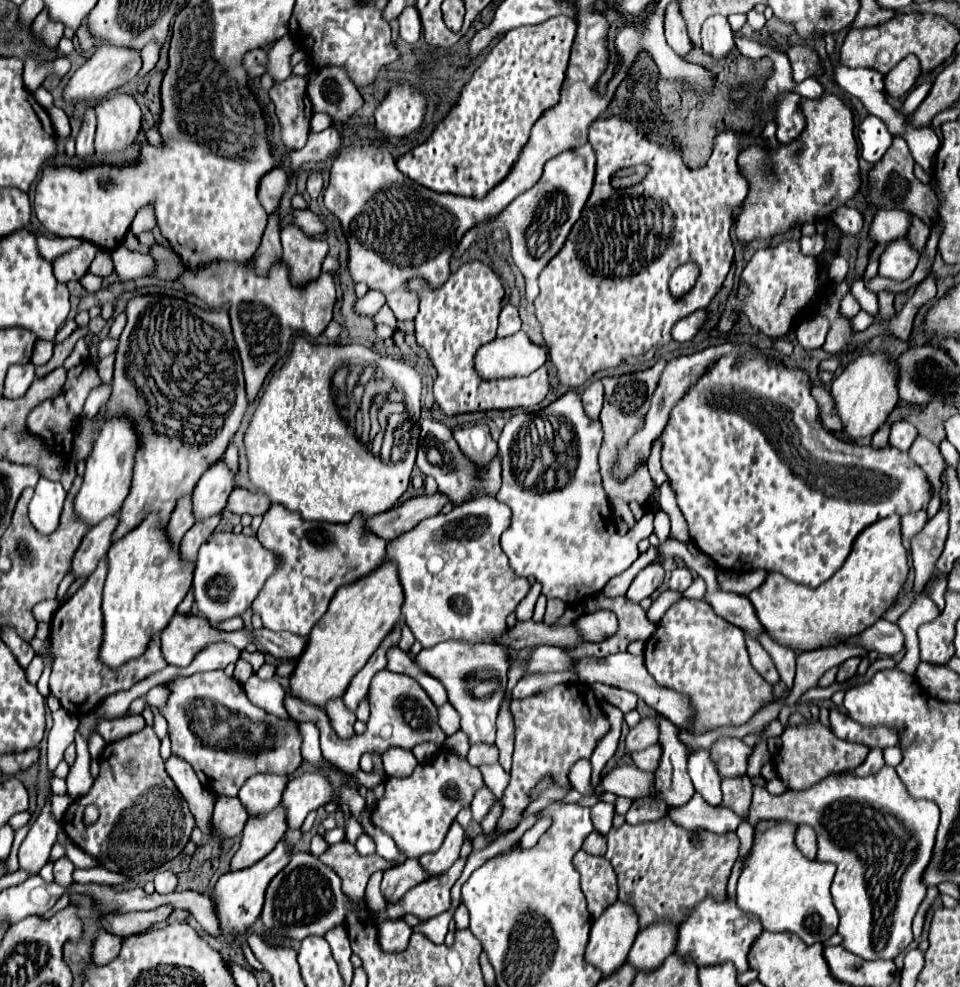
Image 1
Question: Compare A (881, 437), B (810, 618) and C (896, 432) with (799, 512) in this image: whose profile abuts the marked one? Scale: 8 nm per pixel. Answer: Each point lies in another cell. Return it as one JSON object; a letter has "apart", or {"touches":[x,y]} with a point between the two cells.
{"A":{"touches":[878,448]},"B":{"touches":[839,567]},"C":{"touches":[896,448]}}

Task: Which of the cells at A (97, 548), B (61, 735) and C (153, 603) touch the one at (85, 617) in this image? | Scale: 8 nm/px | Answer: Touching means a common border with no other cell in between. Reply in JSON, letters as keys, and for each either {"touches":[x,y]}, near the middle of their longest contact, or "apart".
{"A":{"touches":[96,566]},"B":{"touches":[68,712]},"C":{"touches":[103,627]}}

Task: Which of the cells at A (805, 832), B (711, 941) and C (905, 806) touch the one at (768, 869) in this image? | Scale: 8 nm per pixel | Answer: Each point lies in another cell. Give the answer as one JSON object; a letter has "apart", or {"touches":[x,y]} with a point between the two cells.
{"A":{"touches":[798,847]},"B":{"touches":[749,914]},"C":{"touches":[830,889]}}

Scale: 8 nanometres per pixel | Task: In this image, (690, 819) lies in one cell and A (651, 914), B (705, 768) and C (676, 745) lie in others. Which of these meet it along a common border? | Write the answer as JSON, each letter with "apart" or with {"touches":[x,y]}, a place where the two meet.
{"A":{"touches":[697,828]},"B":{"touches":[706,801]},"C":{"touches":[682,804]}}

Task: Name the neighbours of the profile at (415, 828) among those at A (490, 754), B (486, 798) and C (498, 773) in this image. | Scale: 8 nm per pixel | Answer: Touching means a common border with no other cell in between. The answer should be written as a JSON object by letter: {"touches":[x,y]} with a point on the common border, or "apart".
{"A":{"touches":[470,763]},"B":{"touches":[474,795]},"C":{"touches":[482,776]}}

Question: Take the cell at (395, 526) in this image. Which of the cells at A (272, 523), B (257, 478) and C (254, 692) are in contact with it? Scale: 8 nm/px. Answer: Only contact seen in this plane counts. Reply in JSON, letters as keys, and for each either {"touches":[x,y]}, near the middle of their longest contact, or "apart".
{"A":{"touches":[374,532]},"B":{"touches":[383,511]},"C":"apart"}

